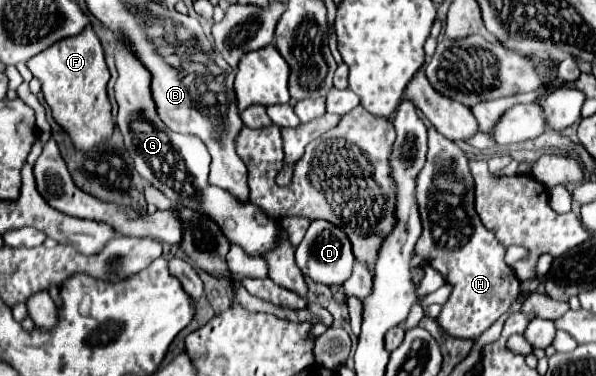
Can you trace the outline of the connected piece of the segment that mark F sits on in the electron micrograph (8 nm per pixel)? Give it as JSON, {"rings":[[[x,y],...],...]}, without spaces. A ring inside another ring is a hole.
{"rings":[[[87,25],[85,31],[81,31],[77,37],[73,35],[71,39],[53,43],[47,47],[47,51],[41,51],[29,59],[27,67],[31,69],[33,77],[41,81],[43,97],[51,107],[55,121],[71,135],[75,147],[87,151],[103,139],[111,137],[115,127],[111,117],[111,103],[107,97],[107,81],[111,75],[105,65],[103,47],[91,25]]]}

